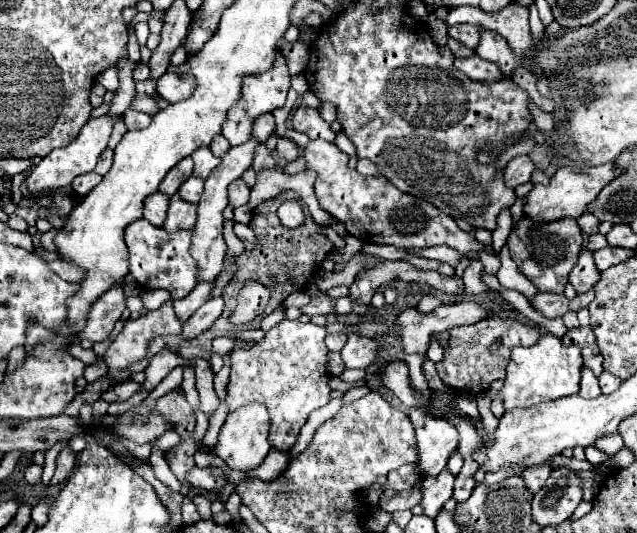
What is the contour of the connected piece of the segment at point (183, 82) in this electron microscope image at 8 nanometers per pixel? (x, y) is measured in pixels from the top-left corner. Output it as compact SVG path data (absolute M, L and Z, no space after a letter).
M167 72L157 80L157 92L167 102L179 102L185 100L195 90L195 80L191 76Z

